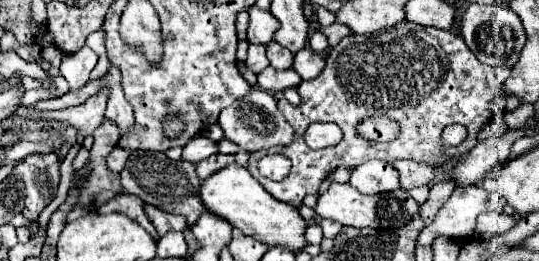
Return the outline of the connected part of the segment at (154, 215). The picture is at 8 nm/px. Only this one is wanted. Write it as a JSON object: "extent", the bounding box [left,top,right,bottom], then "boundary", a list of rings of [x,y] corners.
{"extent":[145,205,187,237],"boundary":[[[145,205],[145,213],[151,219],[151,223],[155,225],[157,233],[163,237],[169,231],[185,231],[187,229],[187,219],[183,219],[181,215],[173,215],[173,213],[165,213],[153,205]]]}

